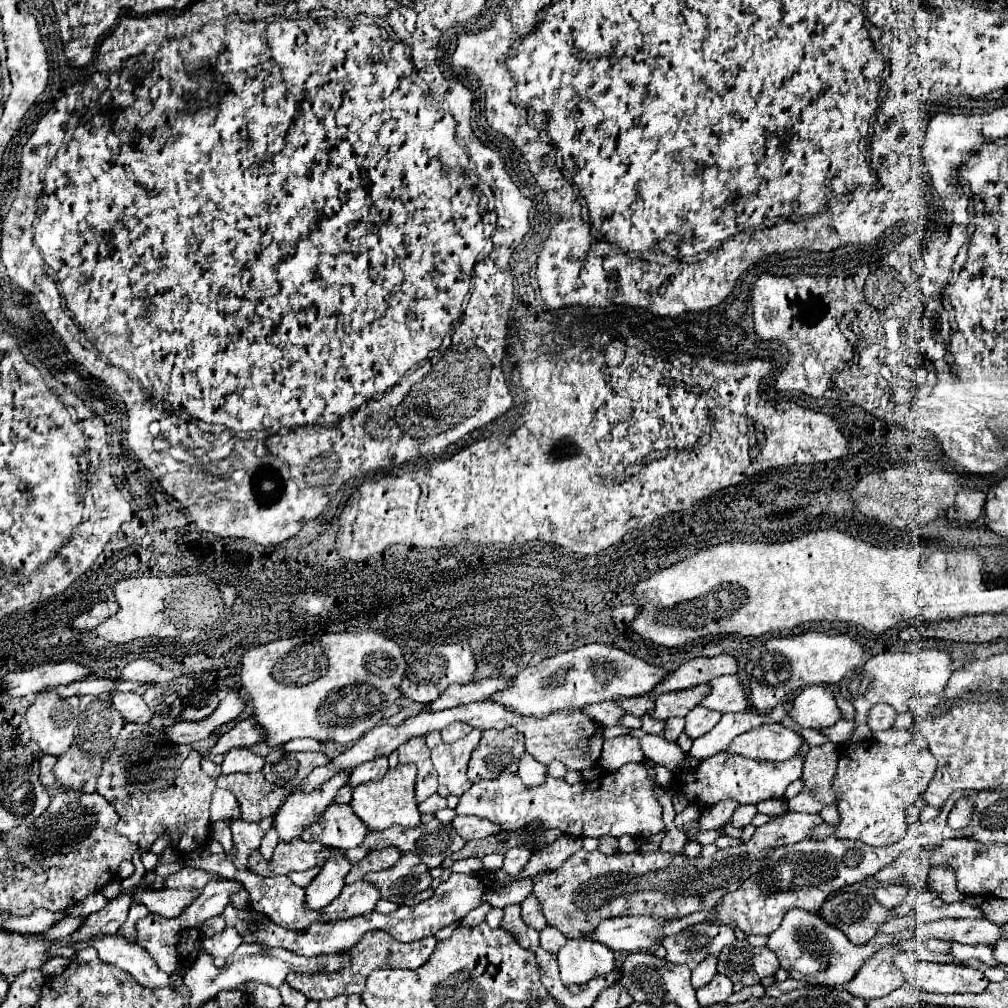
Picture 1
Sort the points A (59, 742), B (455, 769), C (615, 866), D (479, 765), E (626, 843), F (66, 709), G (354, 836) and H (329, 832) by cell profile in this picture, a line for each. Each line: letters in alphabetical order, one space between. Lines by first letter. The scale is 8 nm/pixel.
A F
B
C
D
E
G H

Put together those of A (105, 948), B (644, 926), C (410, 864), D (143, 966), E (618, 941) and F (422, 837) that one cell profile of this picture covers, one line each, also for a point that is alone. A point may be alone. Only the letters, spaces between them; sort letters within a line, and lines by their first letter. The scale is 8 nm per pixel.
A D
B E
C
F

